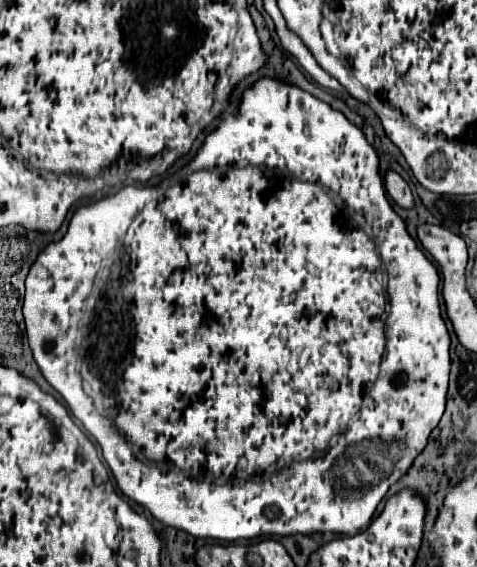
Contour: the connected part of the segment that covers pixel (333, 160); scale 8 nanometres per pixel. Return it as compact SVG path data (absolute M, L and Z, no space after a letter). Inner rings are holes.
M269 77L259 79L243 93L241 111L225 117L219 127L207 135L195 159L179 173L161 181L157 187L125 185L115 195L79 207L69 221L65 237L39 253L29 269L25 287L23 315L27 341L47 383L63 395L71 413L101 445L103 459L111 467L119 489L129 499L149 509L157 521L183 529L193 537L235 541L295 533L311 535L329 531L355 535L365 531L391 483L407 473L445 411L449 333L439 309L439 273L409 237L403 219L387 201L375 149L367 143L361 129L349 123L341 111L299 87ZM329 191L339 195L347 207L361 213L365 227L371 227L373 235L367 235L365 227L357 225L349 211L337 209L337 201ZM117 267L123 267L123 273L119 273ZM387 303L395 305L389 313L385 311ZM91 339L103 339L103 347L89 343ZM113 361L115 377L105 371L105 365ZM381 361L383 381L377 381ZM333 435L339 435L339 439L337 445L329 447ZM291 463L297 463L297 471L283 471L291 467Z

